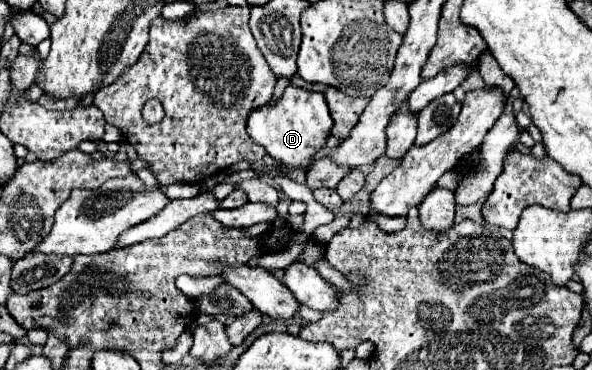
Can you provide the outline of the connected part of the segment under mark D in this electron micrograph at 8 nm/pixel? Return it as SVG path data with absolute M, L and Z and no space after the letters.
M287 85L285 93L277 101L255 109L247 119L247 133L251 135L251 139L257 145L263 145L265 151L287 169L307 169L313 153L325 145L331 127L333 119L329 115L325 95L295 85Z

